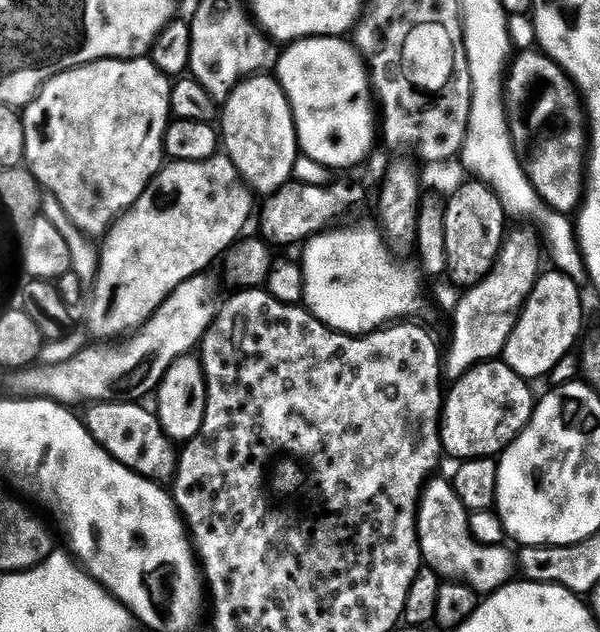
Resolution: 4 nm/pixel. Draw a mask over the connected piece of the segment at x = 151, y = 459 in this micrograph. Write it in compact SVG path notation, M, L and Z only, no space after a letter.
M105 401L91 404L85 411L88 412L82 415L84 426L114 461L126 465L126 469L144 479L165 481L175 476L178 447L166 437L155 410L148 408L147 411L144 405L136 401Z

